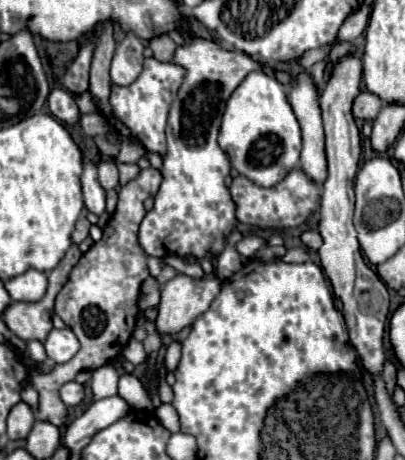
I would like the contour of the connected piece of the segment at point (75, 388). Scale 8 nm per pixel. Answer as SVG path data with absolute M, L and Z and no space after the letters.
M69 381L69 383L65 383L61 389L59 389L59 397L61 397L61 401L65 403L65 405L77 405L77 403L81 403L81 399L83 399L83 385L81 383L77 383L77 381Z

